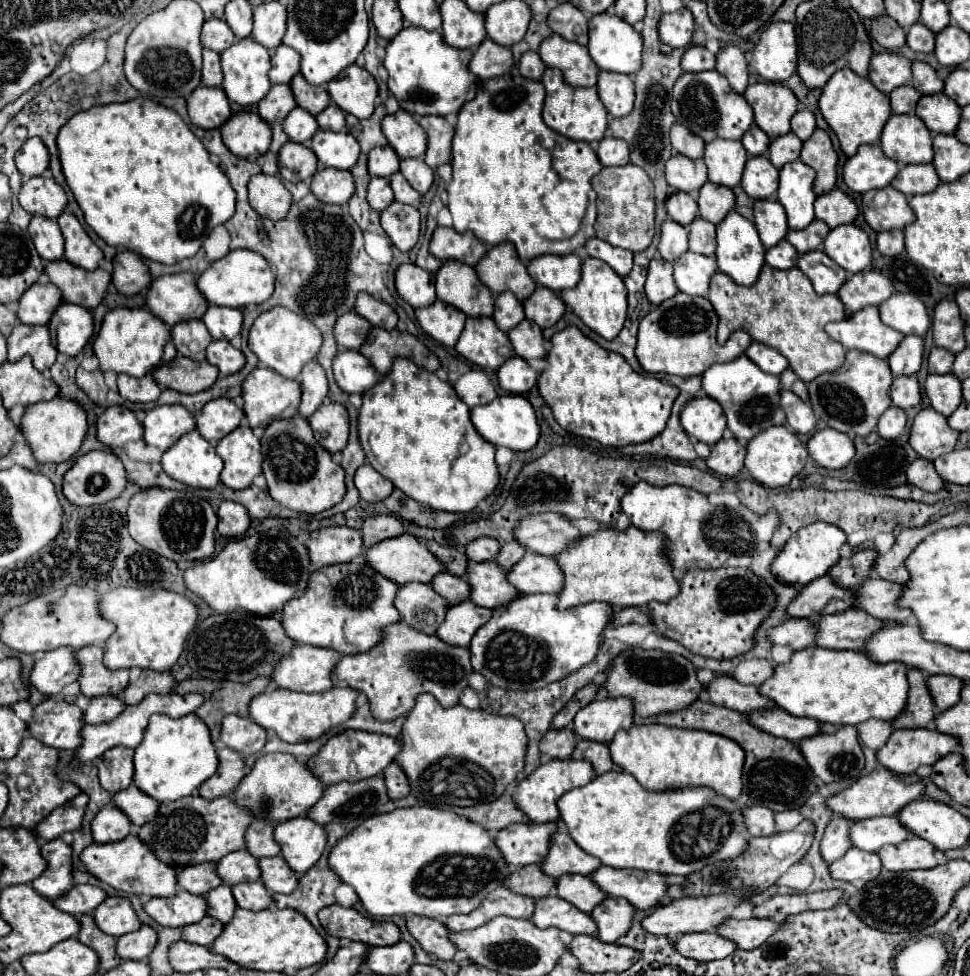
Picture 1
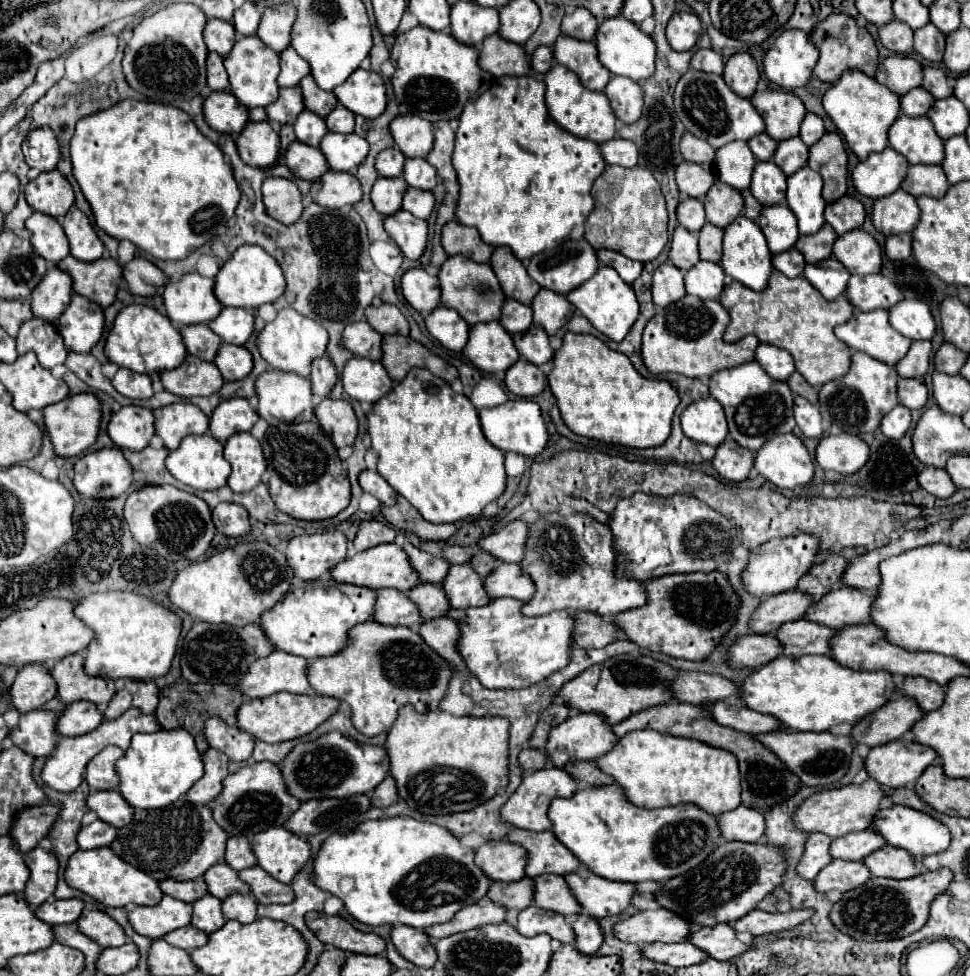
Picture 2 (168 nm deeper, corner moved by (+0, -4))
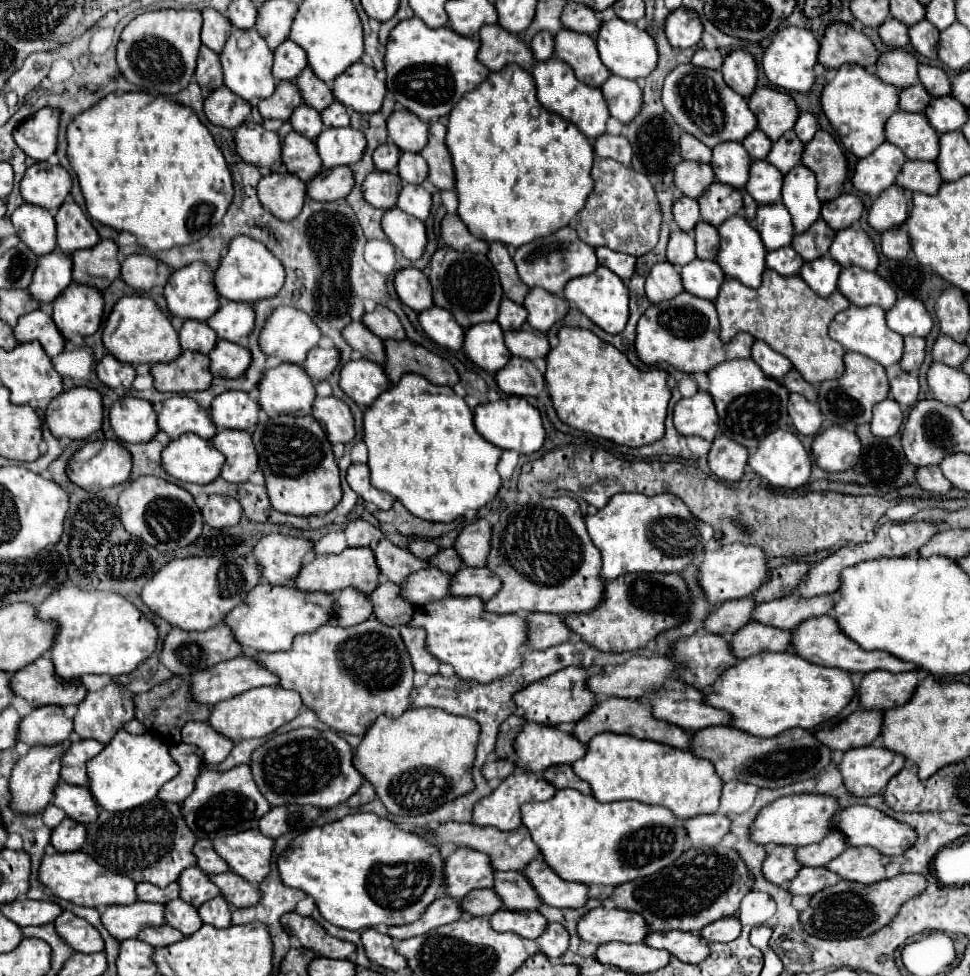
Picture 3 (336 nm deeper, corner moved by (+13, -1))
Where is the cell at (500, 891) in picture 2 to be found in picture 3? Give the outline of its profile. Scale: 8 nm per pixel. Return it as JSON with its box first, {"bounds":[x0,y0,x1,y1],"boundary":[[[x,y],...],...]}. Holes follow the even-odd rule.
{"bounds":[459,889,501,917],"boundary":[[[475,889],[473,893],[469,893],[469,897],[465,897],[459,903],[459,907],[473,917],[489,917],[497,909],[501,909],[501,901],[497,901],[493,889],[481,889],[481,891]]]}

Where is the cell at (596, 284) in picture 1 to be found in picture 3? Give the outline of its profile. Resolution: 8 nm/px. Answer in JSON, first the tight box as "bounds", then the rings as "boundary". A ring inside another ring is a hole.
{"bounds":[565,267,629,333],"boundary":[[[597,267],[595,273],[575,277],[565,287],[565,297],[579,307],[593,323],[597,323],[607,333],[621,333],[629,319],[629,291],[623,281],[607,267]]]}

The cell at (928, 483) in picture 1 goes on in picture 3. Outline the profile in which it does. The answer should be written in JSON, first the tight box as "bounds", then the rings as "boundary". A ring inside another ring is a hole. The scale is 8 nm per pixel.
{"bounds":[917,467,953,495],"boundary":[[[919,467],[917,469],[917,483],[921,489],[935,493],[935,495],[945,495],[953,485],[945,479],[939,467]]]}

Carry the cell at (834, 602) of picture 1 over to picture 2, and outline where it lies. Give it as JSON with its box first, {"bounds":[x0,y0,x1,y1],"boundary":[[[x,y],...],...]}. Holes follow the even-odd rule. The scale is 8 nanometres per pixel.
{"bounds":[750,590,814,634],"boundary":[[[790,590],[770,596],[754,612],[750,620],[750,628],[756,634],[774,634],[782,624],[804,618],[812,604],[814,604],[812,596],[800,590]]]}

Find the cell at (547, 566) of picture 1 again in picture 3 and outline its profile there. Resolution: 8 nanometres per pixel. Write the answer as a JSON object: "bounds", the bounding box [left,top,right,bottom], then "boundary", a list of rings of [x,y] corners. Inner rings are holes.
{"bounds":[449,567,501,601],"boundary":[[[461,567],[449,583],[449,591],[451,595],[475,595],[481,597],[483,601],[491,599],[497,589],[501,587],[499,577],[493,575],[493,571],[489,571],[487,567],[481,569],[473,569],[473,567]]]}

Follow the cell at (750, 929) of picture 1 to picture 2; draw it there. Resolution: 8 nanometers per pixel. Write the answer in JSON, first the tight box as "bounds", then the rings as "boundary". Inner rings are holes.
{"bounds":[690,924,750,960],"boundary":[[[716,924],[716,926],[704,926],[694,928],[690,942],[698,948],[706,950],[716,960],[730,960],[740,954],[744,954],[750,944],[742,942],[736,934],[736,930],[730,924]]]}

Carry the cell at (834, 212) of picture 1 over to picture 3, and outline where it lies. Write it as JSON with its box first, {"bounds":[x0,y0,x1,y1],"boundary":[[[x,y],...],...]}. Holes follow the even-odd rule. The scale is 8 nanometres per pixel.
{"bounds":[821,195,863,231],"boundary":[[[841,195],[833,201],[823,203],[823,209],[821,209],[821,217],[835,231],[857,223],[861,213],[863,213],[863,201],[857,195]]]}

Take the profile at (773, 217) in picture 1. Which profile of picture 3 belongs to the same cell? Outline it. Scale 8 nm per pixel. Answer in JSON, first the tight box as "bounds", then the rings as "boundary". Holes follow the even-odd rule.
{"bounds":[755,203,795,251],"boundary":[[[773,203],[773,205],[759,207],[755,221],[757,221],[757,231],[767,251],[791,245],[795,237],[795,229],[793,229],[793,223],[785,205]]]}

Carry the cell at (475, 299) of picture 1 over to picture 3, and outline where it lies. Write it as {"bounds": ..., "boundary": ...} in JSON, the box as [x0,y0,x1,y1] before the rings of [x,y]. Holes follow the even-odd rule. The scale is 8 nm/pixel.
{"bounds":[429,247,503,329],"boundary":[[[439,247],[431,257],[429,279],[433,285],[435,305],[453,313],[453,317],[463,329],[469,329],[471,325],[477,325],[483,321],[497,319],[499,303],[503,299],[503,289],[499,283],[499,275],[493,269],[487,255],[455,251],[453,247]]]}

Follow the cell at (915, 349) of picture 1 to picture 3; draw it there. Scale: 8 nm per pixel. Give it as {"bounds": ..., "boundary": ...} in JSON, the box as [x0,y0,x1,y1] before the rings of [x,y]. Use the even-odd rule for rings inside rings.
{"bounds":[901,337,927,375],"boundary":[[[905,337],[905,353],[903,353],[903,359],[901,359],[901,369],[917,375],[921,363],[925,359],[925,347],[927,347],[925,339]]]}

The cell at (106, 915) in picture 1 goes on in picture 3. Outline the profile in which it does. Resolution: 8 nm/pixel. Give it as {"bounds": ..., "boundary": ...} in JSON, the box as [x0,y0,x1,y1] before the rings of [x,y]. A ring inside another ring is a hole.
{"bounds":[55,911,103,953],"boundary":[[[63,911],[55,919],[57,935],[79,953],[97,953],[103,951],[103,941],[97,929],[93,929],[85,919],[73,915],[71,911]]]}

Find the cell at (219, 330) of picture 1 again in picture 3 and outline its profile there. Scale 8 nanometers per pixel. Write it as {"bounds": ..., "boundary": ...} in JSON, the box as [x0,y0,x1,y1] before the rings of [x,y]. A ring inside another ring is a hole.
{"bounds":[207,301,255,343],"boundary":[[[225,301],[219,311],[207,321],[211,329],[217,331],[221,339],[237,343],[239,339],[247,337],[255,327],[255,311],[249,303]]]}

